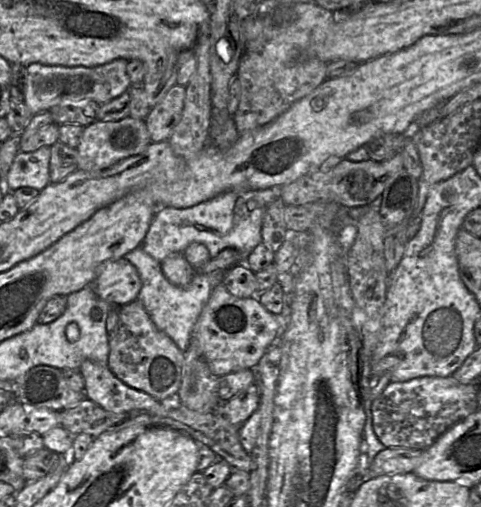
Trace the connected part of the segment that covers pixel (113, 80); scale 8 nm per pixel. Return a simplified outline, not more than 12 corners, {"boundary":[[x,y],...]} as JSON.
{"boundary":[[126,59],[96,67],[30,64],[22,84],[33,115],[100,105],[132,87]]}

